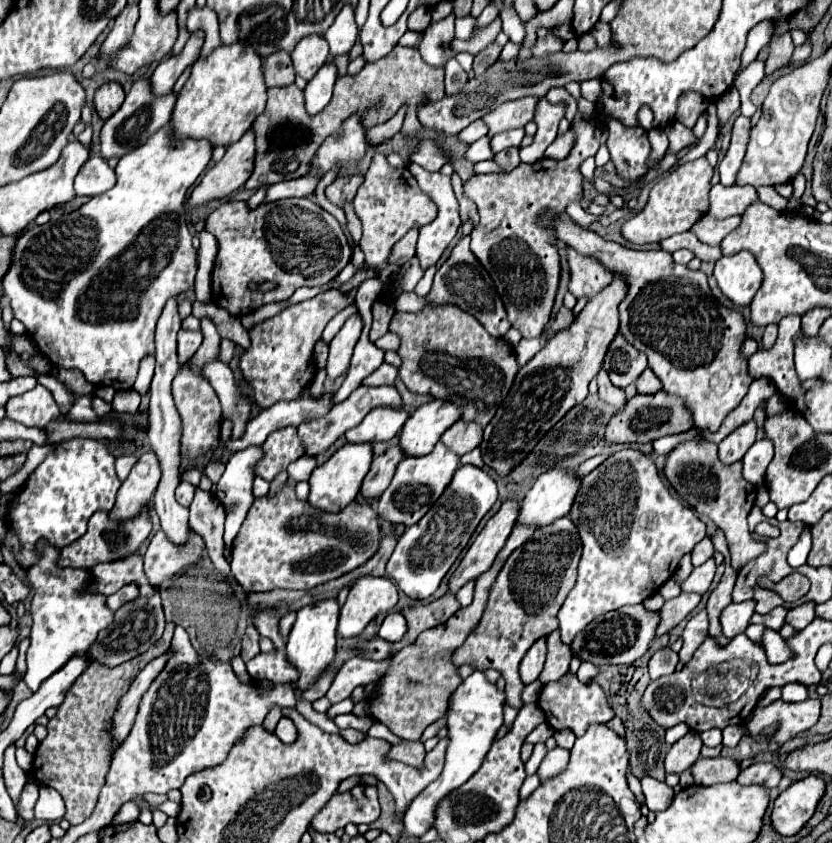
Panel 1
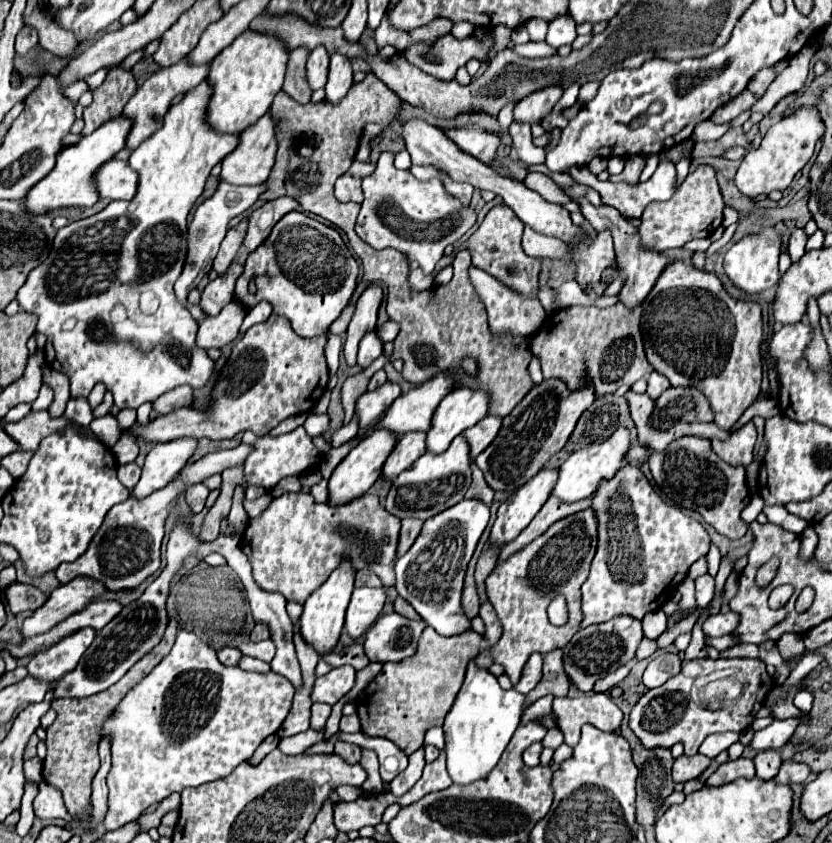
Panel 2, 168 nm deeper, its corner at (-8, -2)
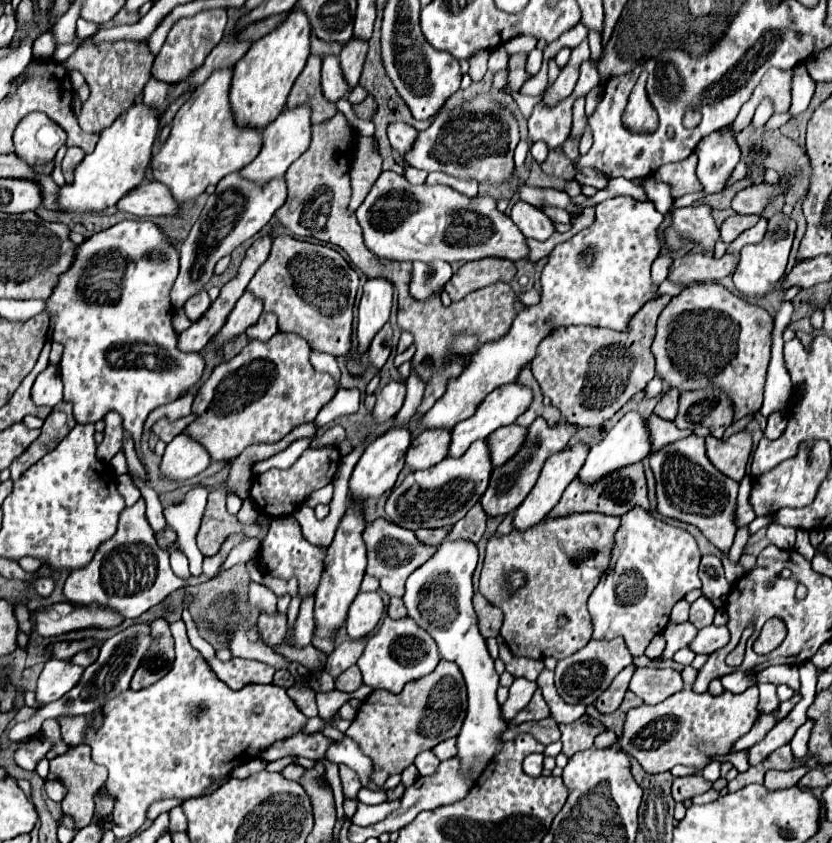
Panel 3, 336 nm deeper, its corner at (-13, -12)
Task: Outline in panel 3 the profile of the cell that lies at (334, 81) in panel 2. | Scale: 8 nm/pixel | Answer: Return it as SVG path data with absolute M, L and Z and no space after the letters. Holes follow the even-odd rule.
M352 37L342 53L340 53L340 65L342 65L342 71L344 71L344 77L348 81L350 87L356 87L358 85L358 79L360 79L360 73L362 73L362 65L364 65L364 59L366 59L366 53L368 53L368 41L364 39L358 39L358 37Z

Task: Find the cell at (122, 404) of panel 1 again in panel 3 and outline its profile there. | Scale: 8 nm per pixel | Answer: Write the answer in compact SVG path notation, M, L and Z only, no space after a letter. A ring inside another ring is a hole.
M121 449L110 461L110 466L113 468L116 475L120 476L128 472L128 465L123 449Z

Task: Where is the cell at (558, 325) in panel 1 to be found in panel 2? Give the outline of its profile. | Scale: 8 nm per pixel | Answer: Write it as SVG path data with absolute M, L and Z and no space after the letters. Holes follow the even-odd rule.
M617 303L607 309L595 305L573 305L549 315L545 325L531 339L533 353L541 357L543 377L567 379L573 383L573 387L577 387L585 371L593 379L597 397L613 393L621 385L631 387L635 381L653 371L643 351L643 339L639 331L641 311L641 305L635 309L625 309L625 305Z

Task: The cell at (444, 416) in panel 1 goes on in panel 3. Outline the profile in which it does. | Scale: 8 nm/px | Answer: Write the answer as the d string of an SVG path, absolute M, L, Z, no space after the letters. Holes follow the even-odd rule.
M508 383L508 385L498 387L496 391L492 391L492 393L484 399L484 403L478 407L478 411L476 411L470 419L458 423L458 425L452 429L452 443L450 443L450 453L448 453L448 455L450 455L450 457L462 457L464 451L466 451L474 441L486 439L486 437L488 437L492 431L496 431L498 427L512 425L512 423L530 407L530 403L532 403L532 393L530 393L528 387L524 387L524 385L520 385L520 383Z

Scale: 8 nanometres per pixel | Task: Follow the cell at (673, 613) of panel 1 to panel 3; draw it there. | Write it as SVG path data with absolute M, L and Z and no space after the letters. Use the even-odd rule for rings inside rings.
M628 665L626 669L622 669L622 671L616 675L616 679L612 681L612 685L596 699L594 707L596 707L600 713L614 713L614 711L620 707L620 703L622 703L622 699L624 699L624 693L626 693L626 689L628 689L628 681L630 681L630 677L632 677L632 671L634 671L634 665Z

